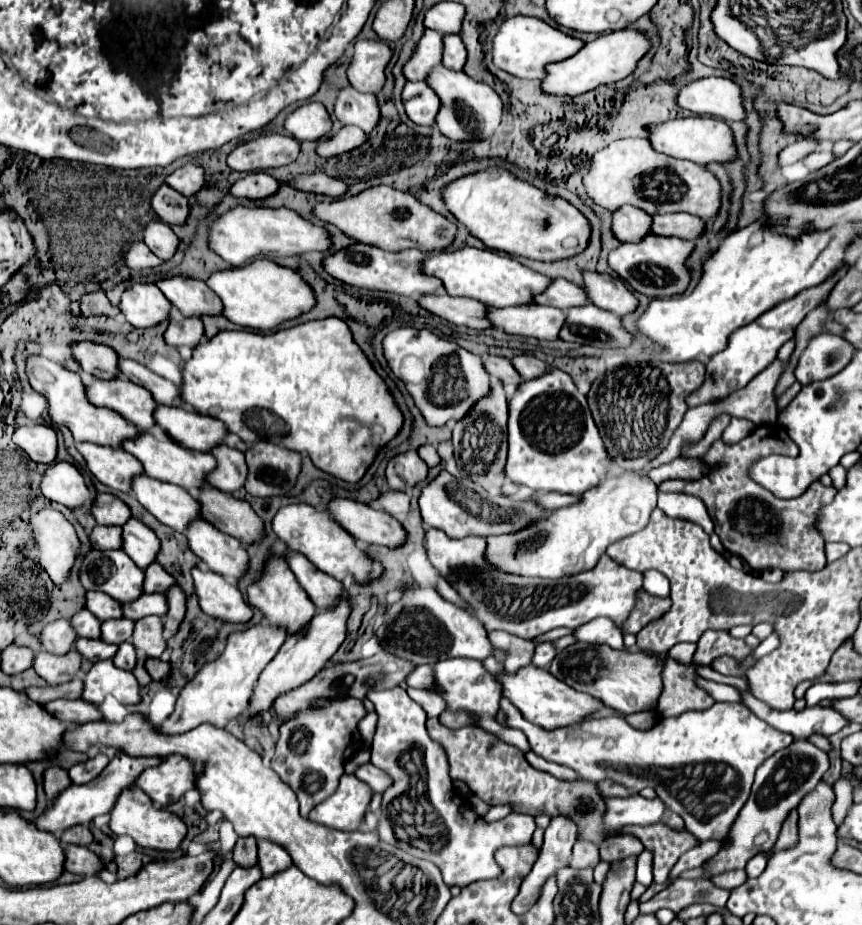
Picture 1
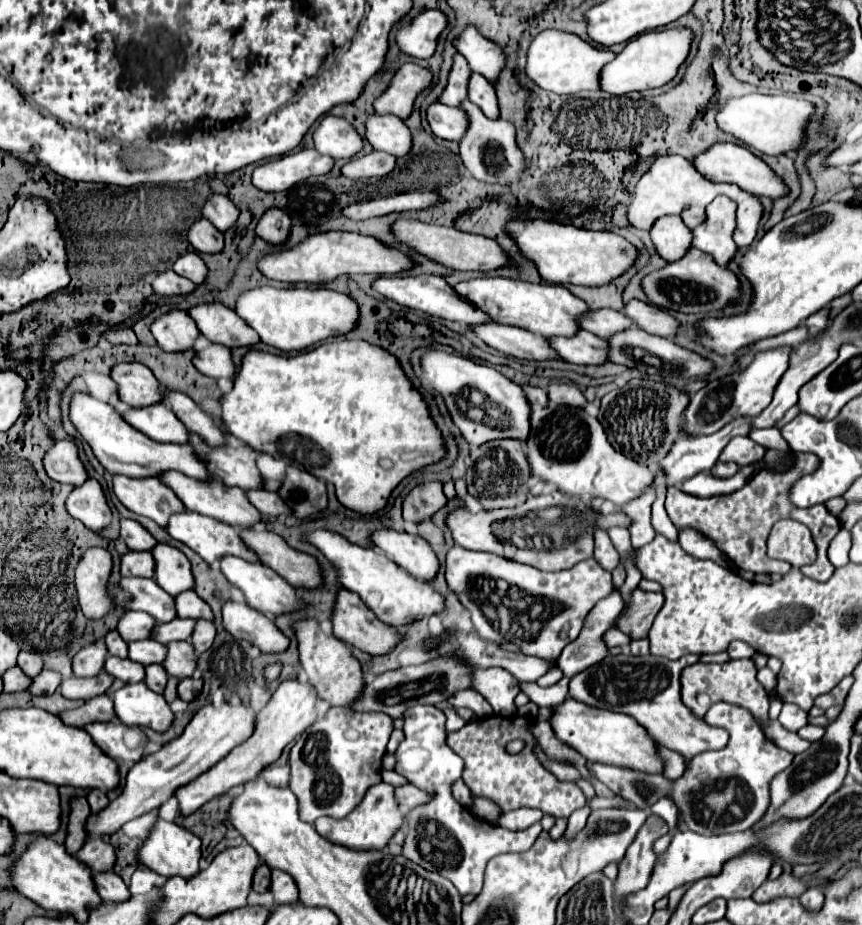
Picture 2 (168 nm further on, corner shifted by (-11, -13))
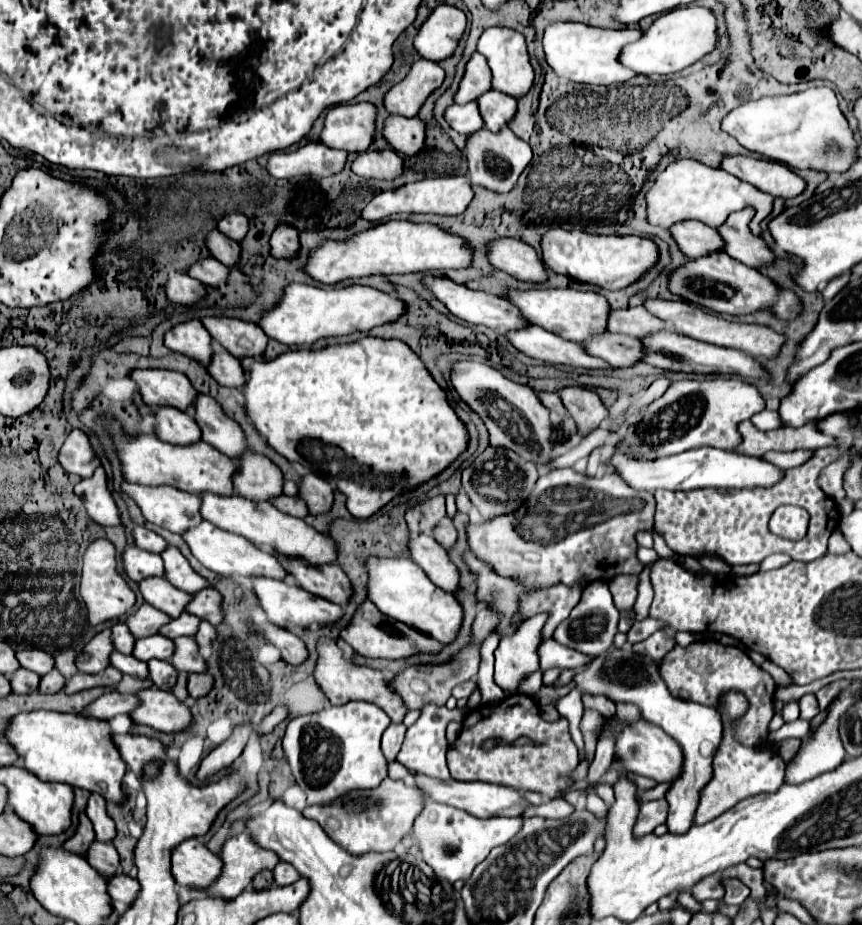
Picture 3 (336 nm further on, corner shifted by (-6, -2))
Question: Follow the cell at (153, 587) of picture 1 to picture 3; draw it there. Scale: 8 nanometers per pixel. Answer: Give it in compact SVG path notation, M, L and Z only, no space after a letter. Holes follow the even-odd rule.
M206 589L206 591L198 591L198 595L194 595L194 599L188 603L186 607L188 613L208 621L210 625L218 627L224 619L224 611L222 611L222 595L216 589Z

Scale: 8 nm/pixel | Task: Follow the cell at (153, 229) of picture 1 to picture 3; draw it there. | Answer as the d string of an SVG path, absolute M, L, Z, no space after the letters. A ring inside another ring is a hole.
M212 257L198 261L198 263L192 265L190 271L188 271L190 277L194 277L194 279L198 279L200 283L204 283L204 285L208 285L208 287L214 287L214 289L226 285L228 273L230 273L230 269L228 269L226 265L222 265L220 261L212 259Z

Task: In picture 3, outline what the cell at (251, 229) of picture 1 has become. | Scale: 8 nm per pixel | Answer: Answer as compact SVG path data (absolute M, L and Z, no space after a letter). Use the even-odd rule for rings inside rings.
M386 221L378 227L372 227L346 241L324 241L322 247L312 249L306 273L320 283L336 285L346 279L358 279L368 275L404 275L404 273L426 273L440 269L466 269L472 265L472 249L466 245L466 239L448 233L432 223L412 223L412 221Z

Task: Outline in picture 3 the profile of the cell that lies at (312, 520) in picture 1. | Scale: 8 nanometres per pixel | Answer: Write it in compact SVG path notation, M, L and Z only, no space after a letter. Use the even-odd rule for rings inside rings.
M372 557L366 561L366 567L370 571L370 583L368 583L368 599L376 603L376 607L384 613L390 615L408 627L414 627L432 639L440 641L442 645L450 645L464 621L464 611L462 605L456 601L454 595L442 591L436 587L422 567L418 567L412 559L402 557L402 559L378 559Z

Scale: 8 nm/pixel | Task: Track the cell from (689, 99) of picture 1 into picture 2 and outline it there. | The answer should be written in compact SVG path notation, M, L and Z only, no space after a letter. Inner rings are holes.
M747 94L741 98L729 98L725 106L717 110L715 122L717 126L733 134L737 140L749 144L751 148L763 154L791 154L795 148L803 144L803 128L813 112L813 106L805 100L797 100L791 94L781 96L763 96L763 94Z

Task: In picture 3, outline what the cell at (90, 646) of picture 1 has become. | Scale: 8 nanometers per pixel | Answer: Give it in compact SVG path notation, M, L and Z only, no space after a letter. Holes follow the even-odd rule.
M114 651L114 653L110 655L110 661L112 661L112 665L114 665L118 671L122 671L124 675L132 675L132 677L136 677L136 679L146 679L146 677L148 677L148 665L142 663L142 661L138 661L138 659L132 657L132 655L122 655L122 653Z

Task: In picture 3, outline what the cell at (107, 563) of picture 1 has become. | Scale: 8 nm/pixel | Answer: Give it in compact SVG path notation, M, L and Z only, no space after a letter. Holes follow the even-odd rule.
M154 577L154 579L144 579L140 583L140 591L144 595L144 601L150 603L152 607L164 611L166 615L170 615L172 619L176 619L178 615L184 613L186 605L190 603L192 595L186 591L176 589L172 583L168 583L168 579L164 577Z

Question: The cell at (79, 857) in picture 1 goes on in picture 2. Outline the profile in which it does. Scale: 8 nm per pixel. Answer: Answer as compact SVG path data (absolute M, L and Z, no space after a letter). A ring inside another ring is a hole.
M97 872L93 874L93 882L103 902L121 902L123 898L131 896L123 878L115 872Z

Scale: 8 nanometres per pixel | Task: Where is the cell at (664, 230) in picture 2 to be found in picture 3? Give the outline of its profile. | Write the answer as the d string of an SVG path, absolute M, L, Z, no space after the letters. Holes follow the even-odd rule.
M700 221L676 223L676 227L672 227L670 233L678 241L684 255L688 255L692 259L704 257L710 253L720 253L726 247L726 241L722 239L722 235L716 229L712 229Z

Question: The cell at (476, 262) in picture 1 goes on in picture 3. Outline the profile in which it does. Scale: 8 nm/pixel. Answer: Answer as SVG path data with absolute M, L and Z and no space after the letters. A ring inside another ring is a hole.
M532 289L532 291L512 291L508 293L508 299L514 301L516 307L520 307L522 315L534 323L544 327L550 333L560 335L562 339L586 343L594 335L606 333L608 327L608 315L610 315L610 303L594 291L576 291L576 289Z

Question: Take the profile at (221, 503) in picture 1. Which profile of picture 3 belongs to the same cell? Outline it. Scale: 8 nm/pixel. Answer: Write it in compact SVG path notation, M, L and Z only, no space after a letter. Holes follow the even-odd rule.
M278 557L278 559L286 567L286 571L298 581L298 585L308 593L314 593L342 607L348 605L354 589L350 579L338 565L322 565L320 569L298 559L288 559L288 557Z

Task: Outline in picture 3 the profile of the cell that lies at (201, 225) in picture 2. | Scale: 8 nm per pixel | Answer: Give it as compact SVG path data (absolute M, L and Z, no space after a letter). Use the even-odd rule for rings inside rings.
M214 229L208 235L206 243L208 243L212 257L218 259L220 263L224 263L226 267L234 267L240 261L240 245L234 243L232 239L226 239L218 229Z

